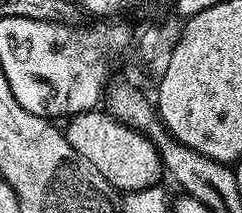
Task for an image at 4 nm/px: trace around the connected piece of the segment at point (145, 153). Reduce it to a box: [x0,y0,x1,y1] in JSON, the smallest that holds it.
[64,110,163,193]

